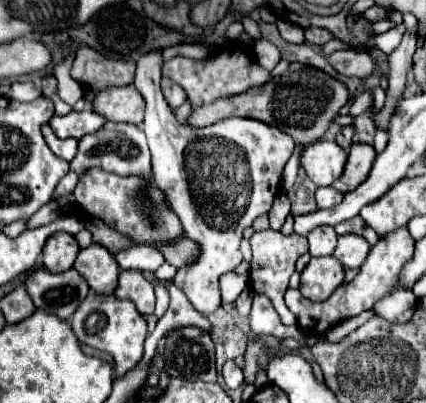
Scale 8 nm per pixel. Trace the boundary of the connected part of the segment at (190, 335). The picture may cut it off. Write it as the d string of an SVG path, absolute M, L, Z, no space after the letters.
M178 327L164 337L164 371L170 377L216 381L214 343L196 327Z

